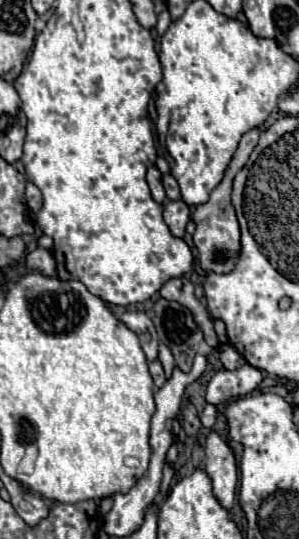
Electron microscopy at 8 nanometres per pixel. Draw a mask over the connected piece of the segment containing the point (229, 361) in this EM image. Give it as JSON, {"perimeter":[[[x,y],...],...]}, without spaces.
{"perimeter":[[[223,344],[221,346],[221,362],[227,370],[235,370],[245,364],[245,358],[231,344]]]}

